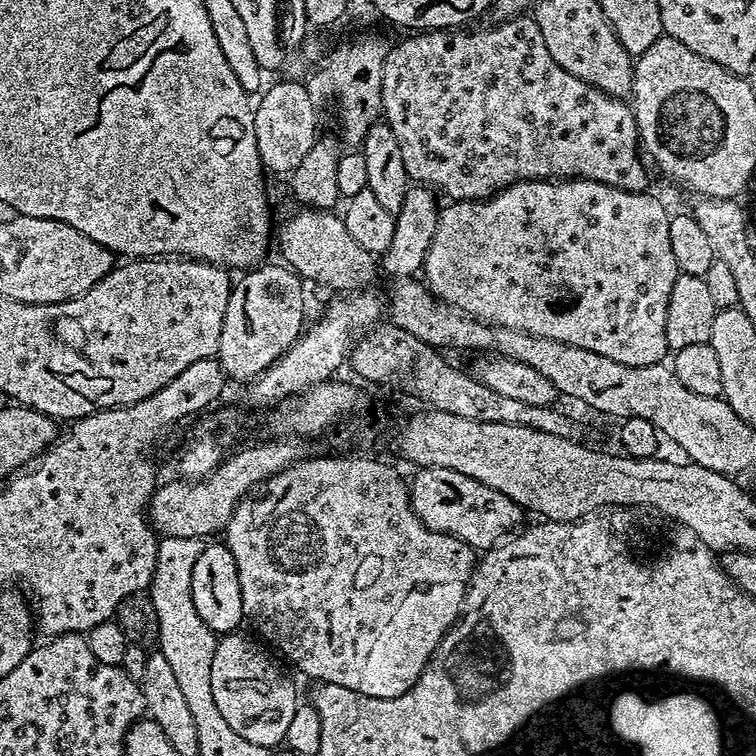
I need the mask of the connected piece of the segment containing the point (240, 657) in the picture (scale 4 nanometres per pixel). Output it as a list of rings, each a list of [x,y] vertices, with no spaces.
[[[237,630],[217,639],[214,658],[210,662],[210,690],[214,690],[214,702],[234,734],[242,734],[246,742],[254,742],[272,750],[275,749],[275,744],[283,745],[287,741],[290,722],[294,722],[298,703],[296,688],[280,673],[279,666],[250,637],[243,636],[242,633],[243,631]]]

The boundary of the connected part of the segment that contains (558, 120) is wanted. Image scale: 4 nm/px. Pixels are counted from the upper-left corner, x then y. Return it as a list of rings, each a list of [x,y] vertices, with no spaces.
[[[521,14],[513,20],[501,20],[491,25],[493,28],[476,28],[473,32],[468,30],[424,30],[419,34],[410,34],[400,45],[389,47],[385,66],[382,70],[382,96],[383,119],[394,130],[394,138],[398,138],[398,146],[407,149],[408,141],[408,108],[416,120],[428,120],[428,136],[432,141],[428,148],[432,152],[412,152],[405,150],[402,162],[406,165],[406,174],[409,181],[420,186],[427,186],[433,190],[445,192],[457,200],[487,200],[489,196],[496,195],[502,188],[509,188],[519,180],[593,180],[602,182],[606,186],[614,186],[618,190],[627,192],[648,192],[648,168],[645,157],[642,155],[640,131],[636,125],[636,116],[632,113],[631,103],[619,96],[611,96],[598,90],[593,84],[582,82],[570,70],[558,66],[554,58],[550,58],[550,50],[546,50],[546,42],[542,42],[542,30],[538,30],[535,19],[531,15]]]

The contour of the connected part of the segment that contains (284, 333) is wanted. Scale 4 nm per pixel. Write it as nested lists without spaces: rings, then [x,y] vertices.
[[[268,263],[245,271],[241,275],[244,277],[233,283],[232,293],[226,302],[226,318],[222,322],[222,338],[218,342],[216,356],[229,381],[251,382],[262,375],[278,357],[288,351],[306,324],[305,281],[283,263]]]

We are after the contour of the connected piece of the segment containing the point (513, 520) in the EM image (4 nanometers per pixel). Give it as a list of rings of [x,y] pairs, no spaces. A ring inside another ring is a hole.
[[[421,468],[415,474],[417,476],[410,480],[412,509],[430,530],[449,532],[474,550],[487,550],[497,547],[505,537],[521,527],[520,505],[474,478],[466,478],[466,474],[445,468]]]

